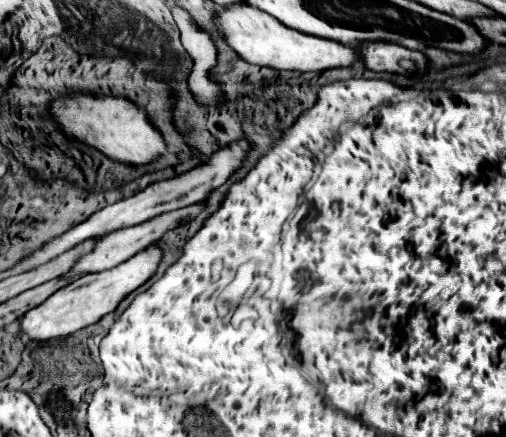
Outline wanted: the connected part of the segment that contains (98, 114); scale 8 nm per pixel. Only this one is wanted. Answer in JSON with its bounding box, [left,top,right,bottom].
[52,96,166,164]

